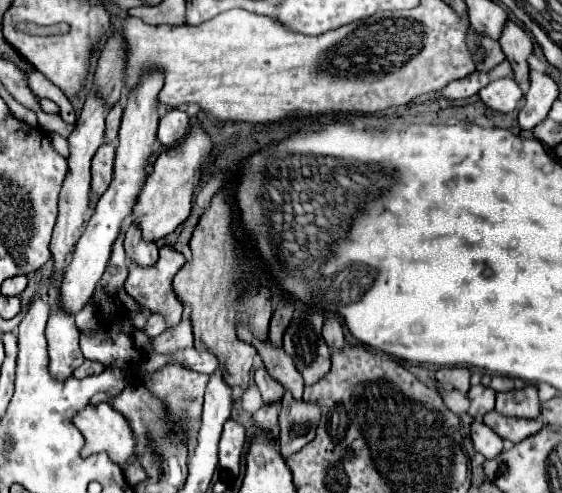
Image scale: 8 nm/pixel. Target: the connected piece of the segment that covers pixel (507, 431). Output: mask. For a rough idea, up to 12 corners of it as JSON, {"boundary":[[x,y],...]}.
{"boundary":[[487,413],[483,423],[511,443],[535,435],[543,427],[537,419],[521,421]]}

